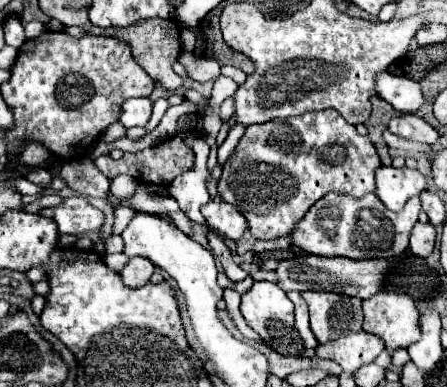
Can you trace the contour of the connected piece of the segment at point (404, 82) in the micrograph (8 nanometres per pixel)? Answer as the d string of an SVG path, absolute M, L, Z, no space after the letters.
M382 73L376 77L378 97L388 101L400 113L416 113L424 105L424 93L418 81Z

